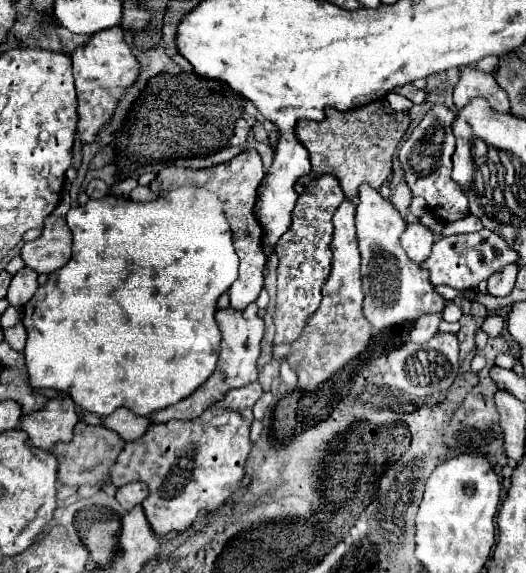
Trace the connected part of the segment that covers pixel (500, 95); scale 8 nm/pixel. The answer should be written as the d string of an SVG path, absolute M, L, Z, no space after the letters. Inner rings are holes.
M466 66L460 70L460 82L454 88L454 106L462 110L474 98L486 98L496 112L510 110L508 94L498 86L492 74Z

